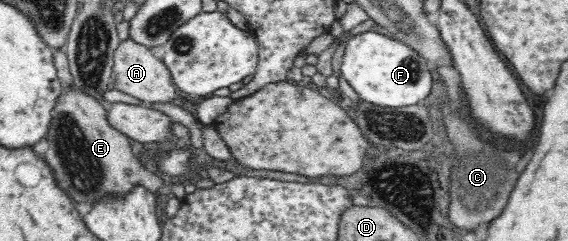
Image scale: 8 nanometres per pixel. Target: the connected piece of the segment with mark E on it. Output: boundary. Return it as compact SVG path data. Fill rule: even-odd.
M71 86L69 90L63 90L63 95L60 96L53 114L53 122L49 126L47 140L47 166L53 170L57 186L73 202L94 206L97 202L105 201L105 198L108 198L109 201L119 201L139 186L155 193L163 184L160 174L155 175L147 170L139 156L133 152L131 137L111 126L105 107L92 96L80 94L74 86Z

